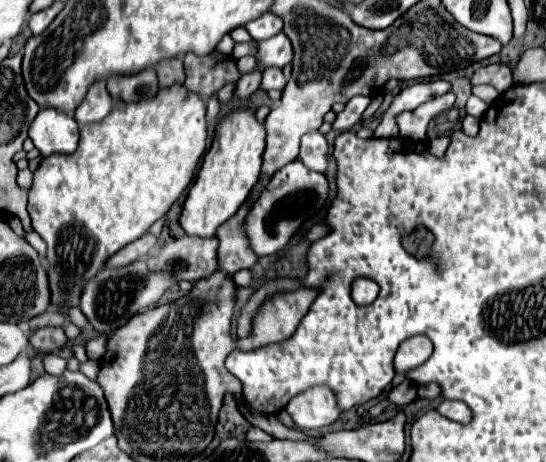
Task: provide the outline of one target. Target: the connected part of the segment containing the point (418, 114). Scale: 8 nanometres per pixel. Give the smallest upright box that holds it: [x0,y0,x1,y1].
[398,92,454,142]

